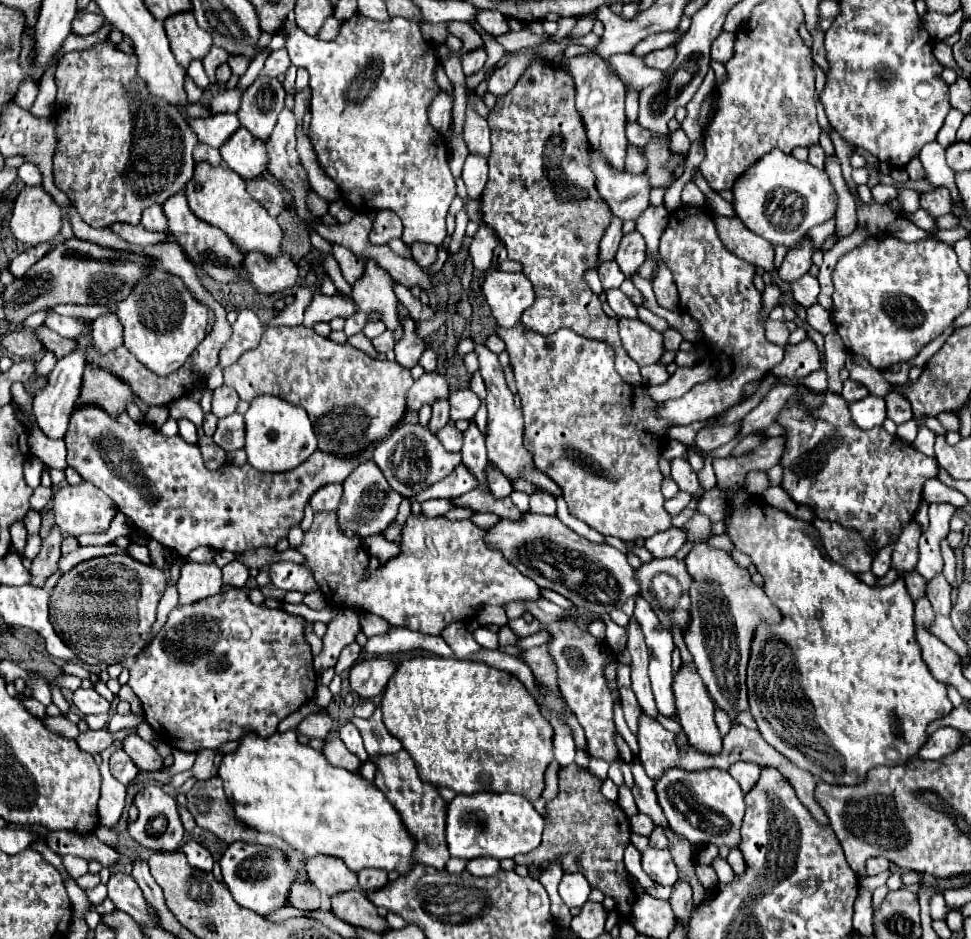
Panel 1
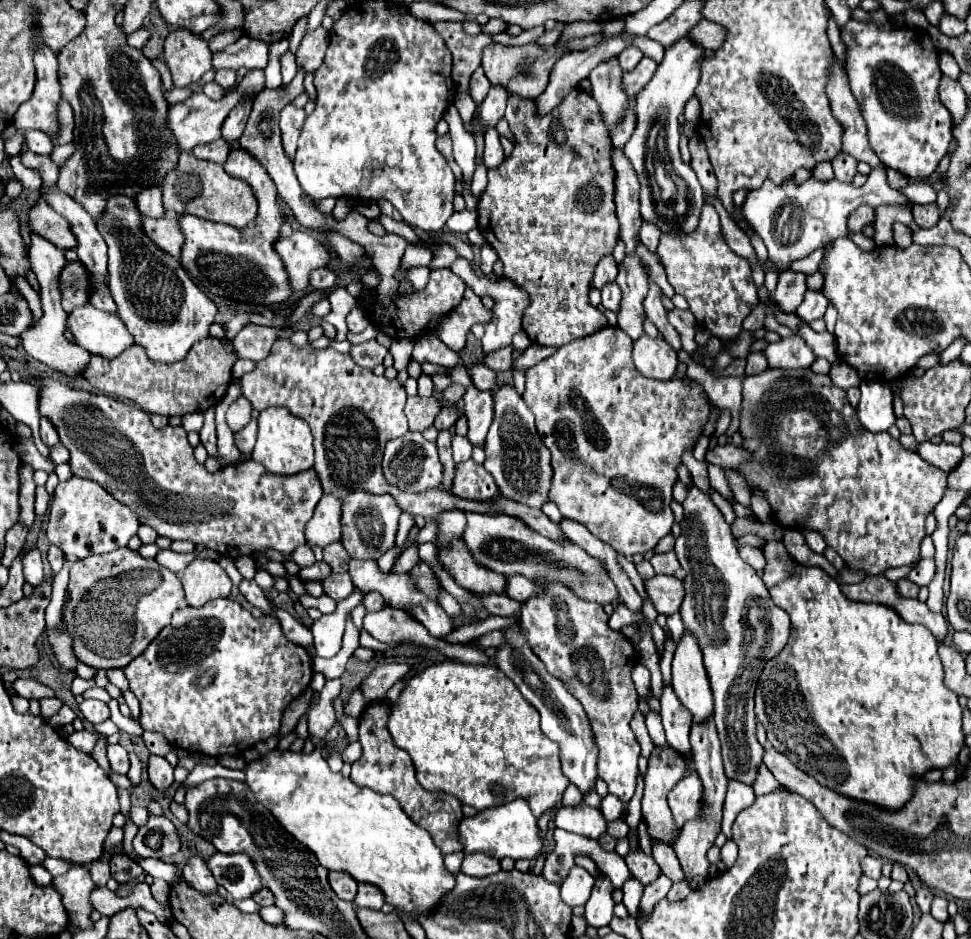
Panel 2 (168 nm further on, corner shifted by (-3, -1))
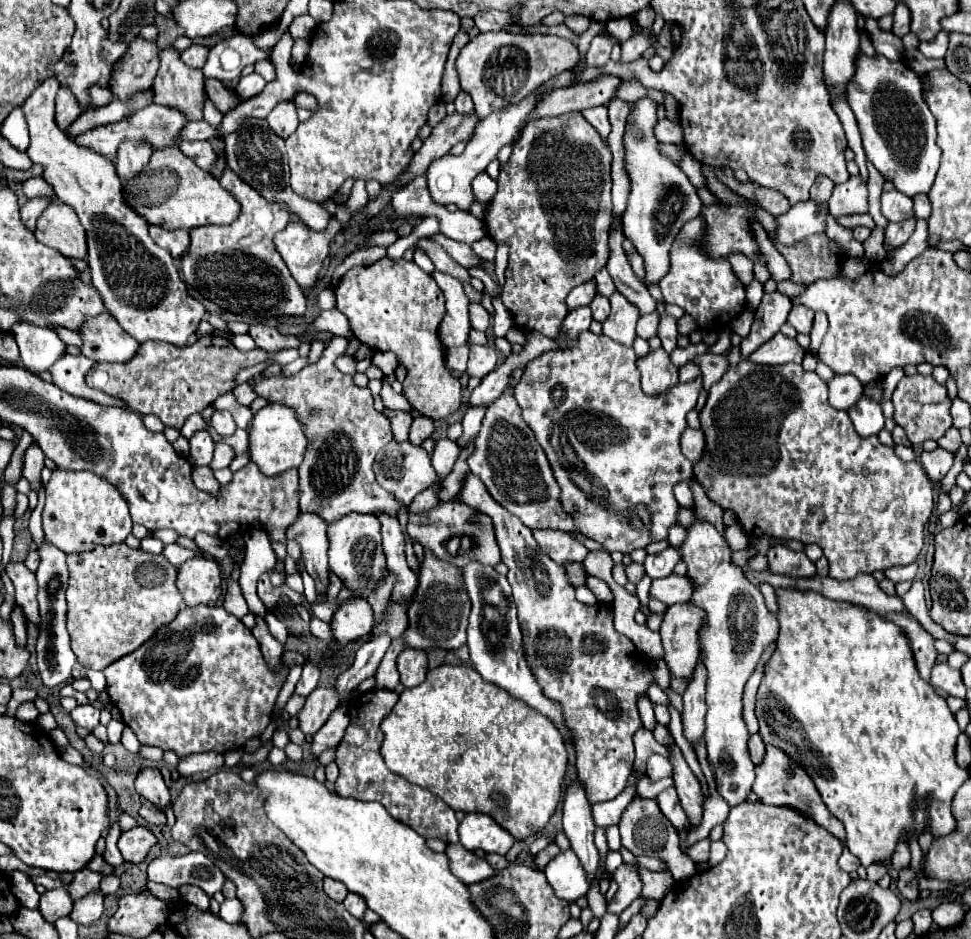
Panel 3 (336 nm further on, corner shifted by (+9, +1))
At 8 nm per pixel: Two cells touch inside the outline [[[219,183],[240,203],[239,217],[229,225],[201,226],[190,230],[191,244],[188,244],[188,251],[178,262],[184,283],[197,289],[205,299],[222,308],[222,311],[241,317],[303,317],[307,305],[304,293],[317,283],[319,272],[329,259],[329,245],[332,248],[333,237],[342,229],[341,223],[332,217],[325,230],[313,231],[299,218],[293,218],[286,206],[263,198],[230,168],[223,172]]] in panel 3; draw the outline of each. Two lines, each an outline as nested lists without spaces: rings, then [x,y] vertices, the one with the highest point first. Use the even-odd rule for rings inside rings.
[[[230,168],[223,172],[219,183],[240,203],[239,217],[229,225],[201,226],[190,230],[191,244],[178,262],[184,283],[197,289],[222,311],[241,317],[303,317],[307,305],[305,291],[291,276],[274,242],[276,233],[285,230],[293,219],[292,214],[286,206],[267,201]]]
[[[334,217],[330,219],[330,224],[327,228],[321,232],[313,231],[304,225],[303,221],[299,218],[293,218],[288,223],[285,230],[276,233],[274,238],[275,247],[281,258],[285,261],[287,268],[291,271],[291,276],[295,278],[297,284],[301,287],[301,290],[309,291],[317,283],[319,272],[324,268],[324,263],[329,259],[329,245],[332,248],[336,233],[342,229],[341,223]]]

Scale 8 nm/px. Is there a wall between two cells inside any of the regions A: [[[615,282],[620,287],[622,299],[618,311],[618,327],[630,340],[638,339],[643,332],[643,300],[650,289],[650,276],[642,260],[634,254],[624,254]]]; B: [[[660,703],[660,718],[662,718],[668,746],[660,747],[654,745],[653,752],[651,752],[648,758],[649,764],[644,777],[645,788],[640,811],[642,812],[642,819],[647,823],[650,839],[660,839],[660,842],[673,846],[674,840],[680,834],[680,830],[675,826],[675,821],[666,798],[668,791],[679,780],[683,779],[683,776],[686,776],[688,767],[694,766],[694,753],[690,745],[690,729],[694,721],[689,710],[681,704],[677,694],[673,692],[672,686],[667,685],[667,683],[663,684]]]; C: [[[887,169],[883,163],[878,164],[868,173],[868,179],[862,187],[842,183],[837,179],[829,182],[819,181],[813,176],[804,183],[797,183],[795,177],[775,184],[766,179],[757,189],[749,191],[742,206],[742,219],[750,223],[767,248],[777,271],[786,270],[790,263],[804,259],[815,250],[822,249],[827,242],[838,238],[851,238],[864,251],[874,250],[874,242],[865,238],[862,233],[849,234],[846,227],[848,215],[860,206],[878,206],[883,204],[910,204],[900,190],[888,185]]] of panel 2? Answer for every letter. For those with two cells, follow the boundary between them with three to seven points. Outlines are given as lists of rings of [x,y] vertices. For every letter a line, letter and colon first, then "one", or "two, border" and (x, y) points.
A: one
B: two, border (668, 746), (672, 746), (685, 756), (691, 752)
C: one

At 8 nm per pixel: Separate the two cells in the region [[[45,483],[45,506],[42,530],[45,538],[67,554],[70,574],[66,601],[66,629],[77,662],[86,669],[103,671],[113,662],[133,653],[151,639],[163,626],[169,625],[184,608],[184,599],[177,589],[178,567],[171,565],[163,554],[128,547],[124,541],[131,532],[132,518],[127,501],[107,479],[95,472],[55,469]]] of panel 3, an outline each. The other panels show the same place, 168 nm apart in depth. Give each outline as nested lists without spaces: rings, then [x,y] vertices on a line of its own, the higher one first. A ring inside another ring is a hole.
[[[55,469],[45,483],[42,530],[45,538],[65,554],[83,553],[98,546],[124,542],[131,532],[132,518],[127,501],[107,479],[95,472]]]
[[[122,542],[67,554],[66,562],[70,574],[66,592],[66,629],[77,662],[86,669],[103,671],[121,657],[133,653],[160,628],[171,624],[184,608],[184,599],[176,585],[178,567],[171,565],[163,554],[134,549]]]

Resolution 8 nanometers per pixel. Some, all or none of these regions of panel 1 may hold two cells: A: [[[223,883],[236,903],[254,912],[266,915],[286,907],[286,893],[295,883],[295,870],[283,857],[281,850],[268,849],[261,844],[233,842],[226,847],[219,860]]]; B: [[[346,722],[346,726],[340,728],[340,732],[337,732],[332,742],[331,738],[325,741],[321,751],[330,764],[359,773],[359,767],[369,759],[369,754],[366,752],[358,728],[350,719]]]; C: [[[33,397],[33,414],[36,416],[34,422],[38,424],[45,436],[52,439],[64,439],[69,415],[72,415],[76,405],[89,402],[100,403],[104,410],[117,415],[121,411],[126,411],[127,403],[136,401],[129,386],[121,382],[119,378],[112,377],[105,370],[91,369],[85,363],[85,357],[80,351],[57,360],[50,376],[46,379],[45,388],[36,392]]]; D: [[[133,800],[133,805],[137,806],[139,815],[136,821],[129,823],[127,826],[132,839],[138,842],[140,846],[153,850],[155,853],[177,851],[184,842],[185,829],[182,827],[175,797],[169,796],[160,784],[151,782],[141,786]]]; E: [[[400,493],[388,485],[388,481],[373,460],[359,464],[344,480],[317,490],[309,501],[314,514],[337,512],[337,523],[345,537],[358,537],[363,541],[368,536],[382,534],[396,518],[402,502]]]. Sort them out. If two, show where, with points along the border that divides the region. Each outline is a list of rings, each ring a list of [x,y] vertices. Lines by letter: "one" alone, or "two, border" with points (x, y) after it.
A: one
B: two, border (336, 735), (346, 748), (362, 762)
C: two, border (86, 364), (82, 374), (82, 387), (76, 400), (77, 404)
D: one
E: two, border (342, 483), (342, 495), (337, 511)

